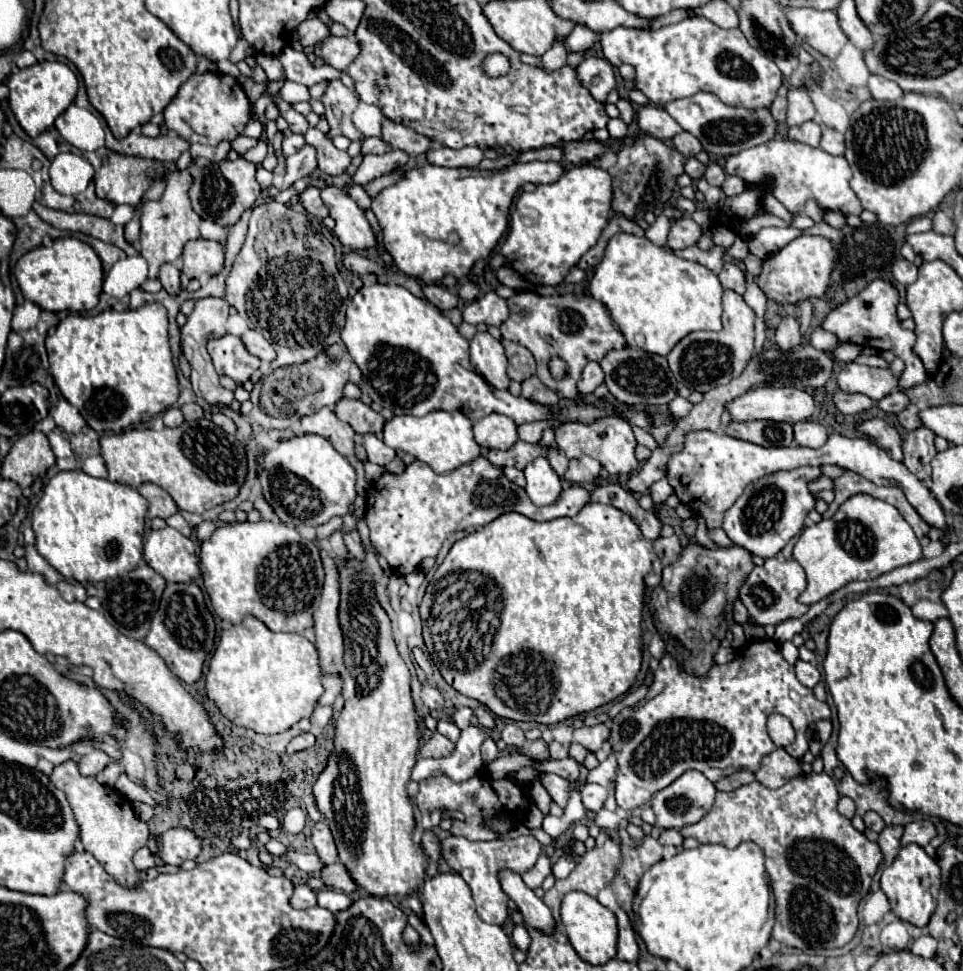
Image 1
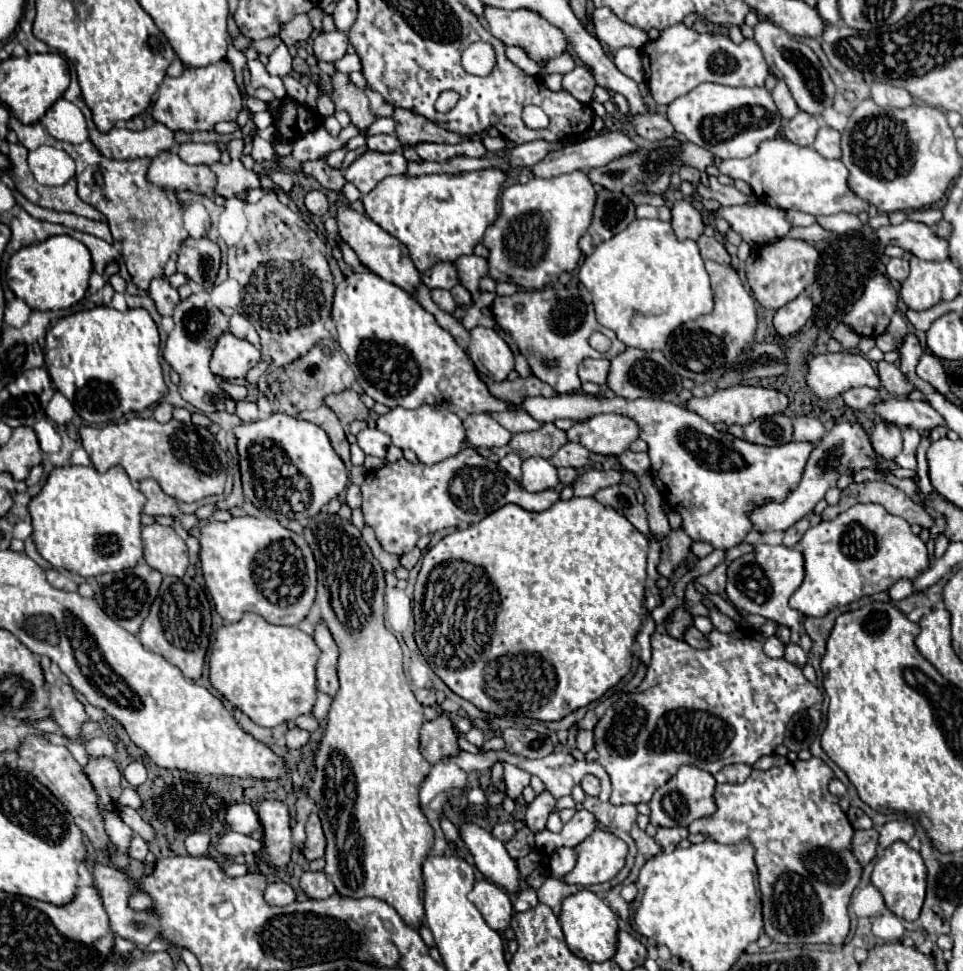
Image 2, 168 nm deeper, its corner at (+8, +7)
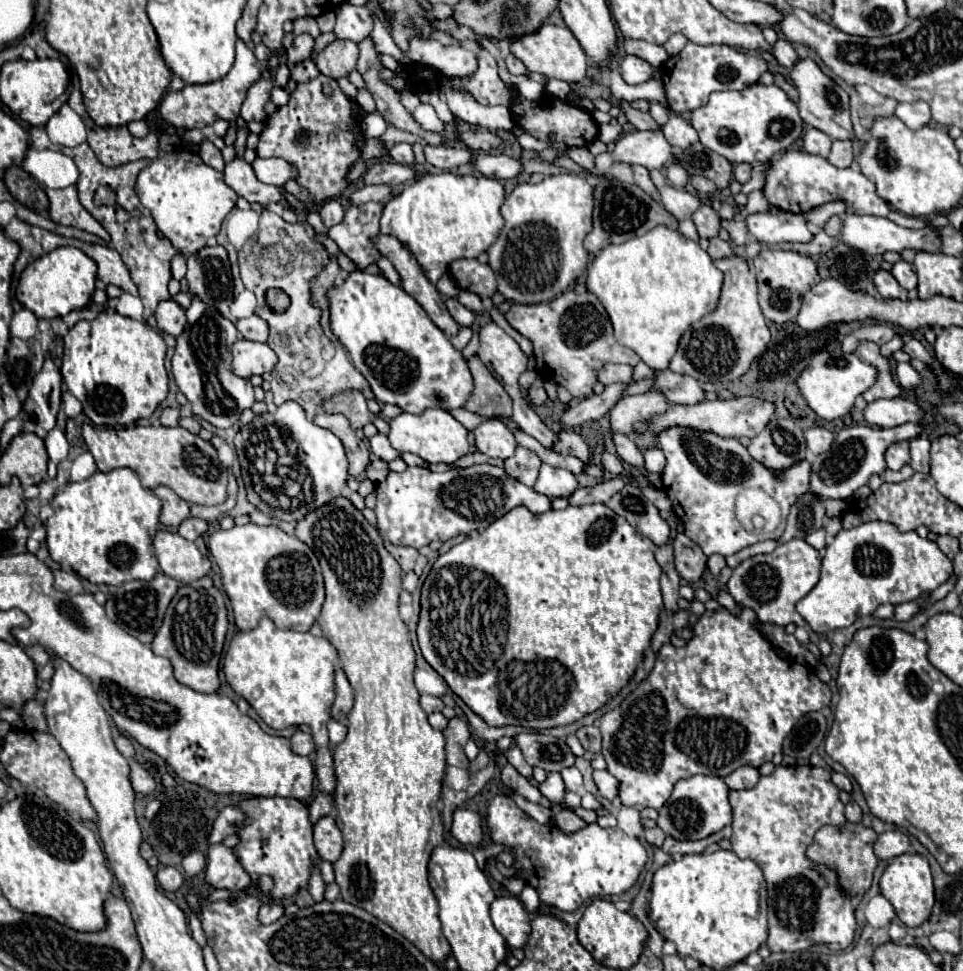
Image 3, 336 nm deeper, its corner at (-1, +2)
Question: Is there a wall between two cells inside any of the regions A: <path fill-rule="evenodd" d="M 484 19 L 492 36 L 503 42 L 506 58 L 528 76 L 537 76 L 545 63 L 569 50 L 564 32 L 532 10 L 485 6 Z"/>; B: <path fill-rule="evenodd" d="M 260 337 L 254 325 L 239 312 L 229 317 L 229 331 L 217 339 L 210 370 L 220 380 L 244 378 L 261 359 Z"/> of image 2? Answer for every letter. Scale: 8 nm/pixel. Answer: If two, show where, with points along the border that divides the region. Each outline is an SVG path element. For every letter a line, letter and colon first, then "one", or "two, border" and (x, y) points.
A: two, border (505, 47), (511, 45), (519, 46), (542, 65)
B: two, border (228, 331), (237, 337), (250, 341), (259, 348)

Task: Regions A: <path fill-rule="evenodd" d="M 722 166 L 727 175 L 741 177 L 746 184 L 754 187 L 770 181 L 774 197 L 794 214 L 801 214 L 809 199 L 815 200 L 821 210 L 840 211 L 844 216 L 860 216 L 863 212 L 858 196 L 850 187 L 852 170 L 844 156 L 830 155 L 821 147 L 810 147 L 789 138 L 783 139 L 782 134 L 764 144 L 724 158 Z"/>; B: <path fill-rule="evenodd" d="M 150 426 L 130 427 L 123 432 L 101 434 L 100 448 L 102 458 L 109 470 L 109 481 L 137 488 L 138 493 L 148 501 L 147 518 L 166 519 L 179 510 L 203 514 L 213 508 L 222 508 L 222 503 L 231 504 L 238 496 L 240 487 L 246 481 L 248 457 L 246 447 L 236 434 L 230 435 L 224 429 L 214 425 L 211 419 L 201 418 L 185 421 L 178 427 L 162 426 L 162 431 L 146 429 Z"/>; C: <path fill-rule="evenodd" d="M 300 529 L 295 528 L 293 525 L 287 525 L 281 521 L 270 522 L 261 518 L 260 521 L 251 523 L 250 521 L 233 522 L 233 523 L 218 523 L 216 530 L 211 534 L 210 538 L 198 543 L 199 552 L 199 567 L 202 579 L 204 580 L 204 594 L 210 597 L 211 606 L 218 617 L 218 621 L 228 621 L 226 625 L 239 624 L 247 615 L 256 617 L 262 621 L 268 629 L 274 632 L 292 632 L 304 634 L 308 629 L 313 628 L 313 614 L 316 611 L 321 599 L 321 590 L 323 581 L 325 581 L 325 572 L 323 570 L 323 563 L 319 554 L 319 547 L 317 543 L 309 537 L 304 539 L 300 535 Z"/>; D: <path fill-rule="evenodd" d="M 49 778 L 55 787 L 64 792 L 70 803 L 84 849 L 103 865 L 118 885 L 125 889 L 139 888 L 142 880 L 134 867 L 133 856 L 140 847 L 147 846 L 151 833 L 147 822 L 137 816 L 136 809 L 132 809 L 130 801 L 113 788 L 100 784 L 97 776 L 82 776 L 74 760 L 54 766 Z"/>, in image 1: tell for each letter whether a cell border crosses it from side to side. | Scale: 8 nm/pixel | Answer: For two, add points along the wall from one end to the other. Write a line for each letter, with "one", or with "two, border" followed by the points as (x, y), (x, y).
A: one
B: two, border (137, 488), (143, 482), (149, 481), (157, 484), (167, 493), (178, 510)
C: one
D: one

